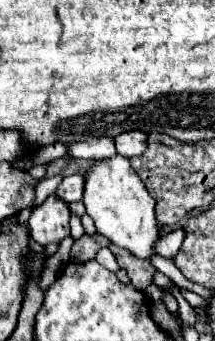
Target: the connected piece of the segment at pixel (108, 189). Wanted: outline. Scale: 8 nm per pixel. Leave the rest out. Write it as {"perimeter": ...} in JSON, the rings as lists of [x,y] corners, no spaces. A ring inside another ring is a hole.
{"perimeter":[[[115,155],[111,159],[95,163],[85,177],[85,197],[87,215],[95,221],[95,227],[111,243],[127,249],[139,259],[155,257],[155,243],[159,241],[159,227],[155,219],[155,199],[143,187],[143,181],[131,171],[129,159]]]}

